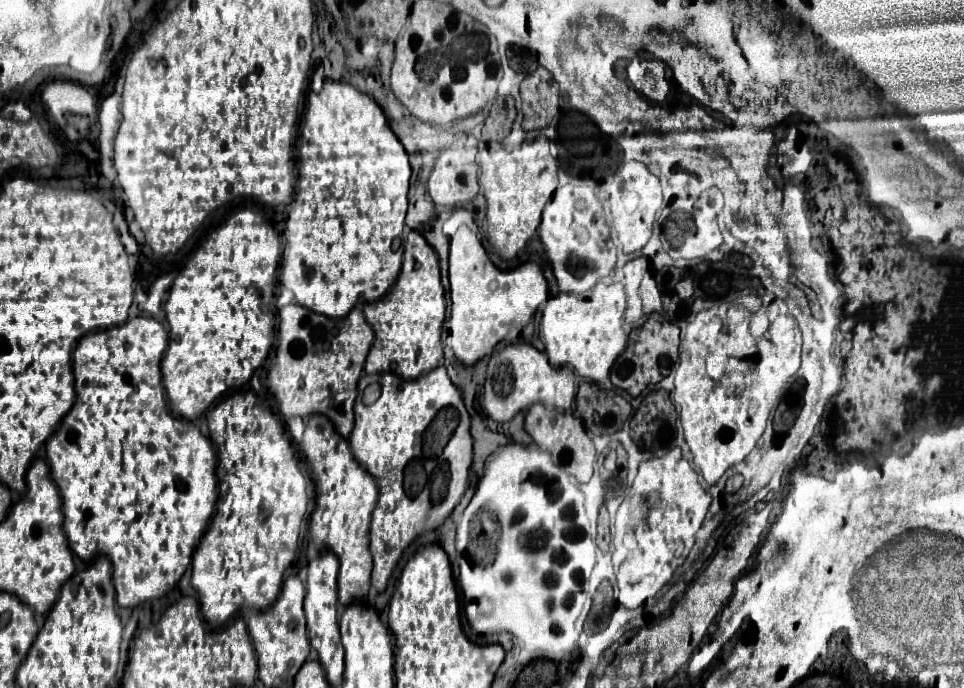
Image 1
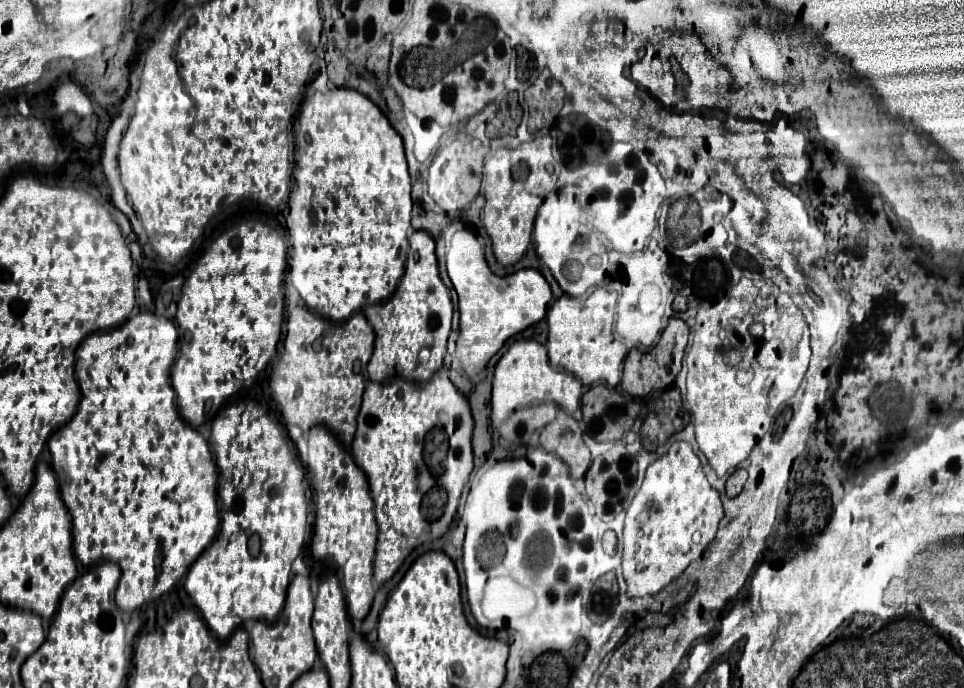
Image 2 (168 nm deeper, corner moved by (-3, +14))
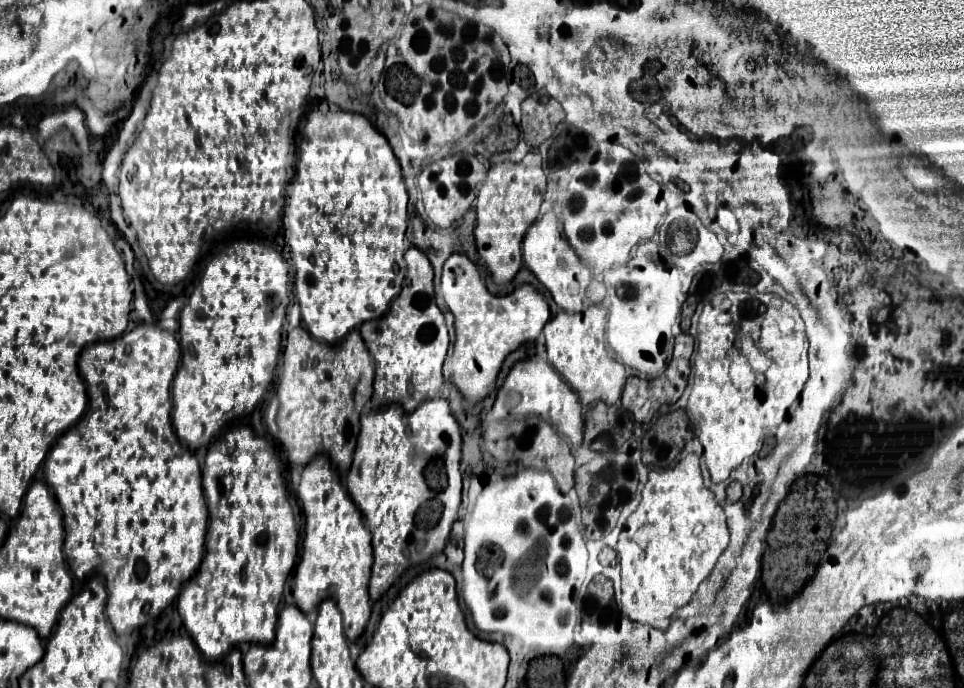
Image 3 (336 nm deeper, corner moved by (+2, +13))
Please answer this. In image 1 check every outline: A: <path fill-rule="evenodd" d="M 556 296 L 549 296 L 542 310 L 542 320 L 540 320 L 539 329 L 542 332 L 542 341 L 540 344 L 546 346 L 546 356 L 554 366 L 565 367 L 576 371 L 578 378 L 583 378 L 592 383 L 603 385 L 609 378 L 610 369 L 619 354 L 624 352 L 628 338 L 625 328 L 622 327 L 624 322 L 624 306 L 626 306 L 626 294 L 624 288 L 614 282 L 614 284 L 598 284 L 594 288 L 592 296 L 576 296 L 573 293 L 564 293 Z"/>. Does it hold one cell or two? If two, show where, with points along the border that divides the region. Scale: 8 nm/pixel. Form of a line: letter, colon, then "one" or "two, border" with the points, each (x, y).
A: one

